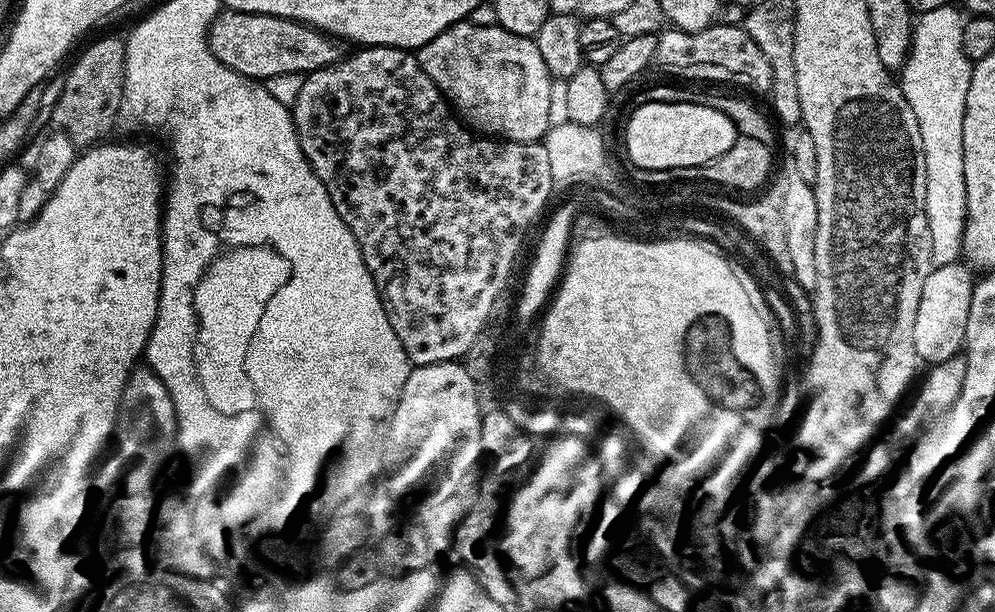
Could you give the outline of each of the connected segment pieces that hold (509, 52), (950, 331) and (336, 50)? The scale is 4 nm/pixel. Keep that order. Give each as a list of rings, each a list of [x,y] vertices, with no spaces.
[[[461,22],[442,30],[438,38],[430,38],[430,42],[426,42],[415,53],[415,57],[469,129],[501,141],[535,144],[544,140],[550,129],[547,119],[550,88],[554,78],[546,70],[546,62],[542,62],[542,54],[538,54],[538,46],[533,37],[510,33],[499,24],[472,25]]]
[[[964,262],[941,264],[933,267],[932,273],[926,278],[926,286],[922,286],[922,298],[918,302],[918,318],[914,318],[914,346],[917,353],[929,352],[932,358],[947,358],[957,355],[964,348],[966,334],[966,314],[970,314],[970,298],[974,275]]]
[[[221,11],[208,28],[208,49],[228,68],[257,82],[272,82],[275,76],[292,76],[295,72],[317,72],[341,59],[341,45],[319,28],[312,28],[290,18],[261,12]]]

